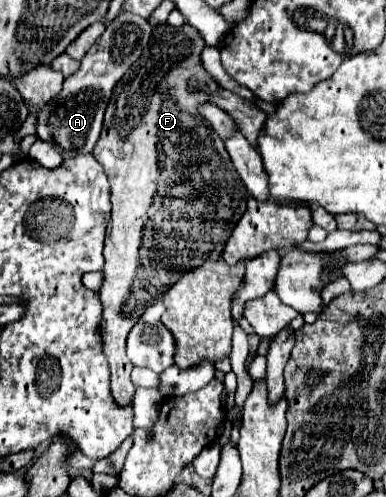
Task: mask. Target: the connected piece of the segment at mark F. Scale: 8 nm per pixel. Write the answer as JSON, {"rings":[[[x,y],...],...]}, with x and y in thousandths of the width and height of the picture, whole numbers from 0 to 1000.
{"rings":[[[487,46],[466,54],[404,54],[368,115],[347,127],[347,147],[337,143],[301,171],[275,215],[259,284],[238,304],[244,320],[269,336],[290,384],[290,441],[269,489],[269,569],[254,594],[269,618],[259,674],[290,751],[285,787],[295,811],[311,815],[337,815],[352,787],[337,767],[342,730],[326,718],[326,678],[383,610],[404,606],[409,590],[425,594],[425,569],[409,561],[466,561],[482,545],[523,533],[539,517],[570,521],[585,481],[637,425],[642,384],[622,352],[606,344],[580,284],[554,272],[544,247],[534,247],[508,219],[570,179],[523,135],[518,107],[528,95],[528,78]]]}

